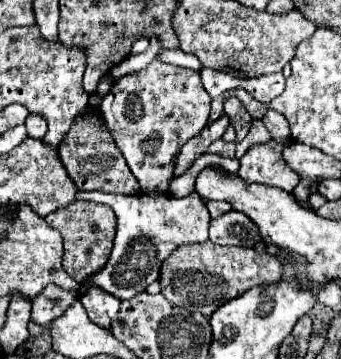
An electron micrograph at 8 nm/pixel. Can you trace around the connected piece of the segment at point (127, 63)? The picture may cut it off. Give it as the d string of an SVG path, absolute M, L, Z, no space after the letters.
M151 38L151 46L149 46L149 50L147 52L143 52L143 54L139 54L139 56L135 56L135 58L127 58L127 60L123 60L121 64L117 64L115 68L111 68L111 72L109 72L109 76L111 76L111 82L115 84L121 76L127 76L127 74L131 74L131 72L139 72L139 70L143 70L149 62L153 62L153 58L157 56L157 52L161 50L161 46L159 46L159 42L155 40L155 38Z

